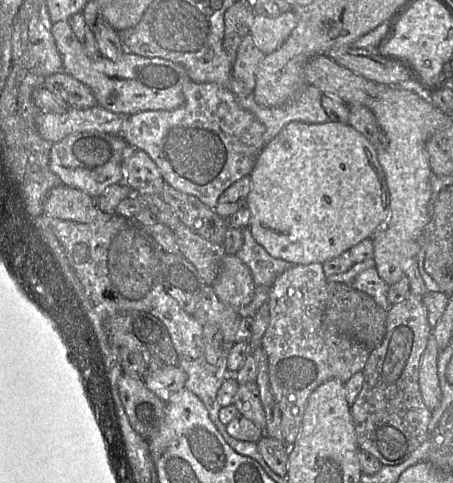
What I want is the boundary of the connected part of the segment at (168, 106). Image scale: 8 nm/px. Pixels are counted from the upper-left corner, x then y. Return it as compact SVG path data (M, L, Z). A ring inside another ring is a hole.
M69 20L53 23L52 34L62 57L64 71L87 85L97 103L112 111L132 115L148 110L174 110L184 103L184 86L191 81L186 69L159 57L144 57L126 51L116 60L86 53Z

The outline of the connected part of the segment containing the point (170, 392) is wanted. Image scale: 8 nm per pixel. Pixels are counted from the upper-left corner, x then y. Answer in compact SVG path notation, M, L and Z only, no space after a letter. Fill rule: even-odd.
M179 366L167 367L153 372L143 380L151 391L168 402L186 388L187 374Z

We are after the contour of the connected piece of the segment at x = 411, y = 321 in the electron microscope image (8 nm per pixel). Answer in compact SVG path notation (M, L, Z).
M410 292L400 303L392 305L387 312L386 334L382 343L370 352L362 370L364 381L360 393L350 407L356 441L363 450L383 466L395 466L404 462L427 438L432 412L425 406L418 383L419 364L423 357L432 327L427 320L427 311L422 296Z

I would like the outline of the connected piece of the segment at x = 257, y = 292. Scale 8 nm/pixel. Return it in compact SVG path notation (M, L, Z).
M246 227L243 232L243 245L237 256L249 268L255 285L251 302L239 313L241 316L254 317L259 308L269 300L269 293L276 278L288 270L293 264L272 257L254 239L251 229Z

